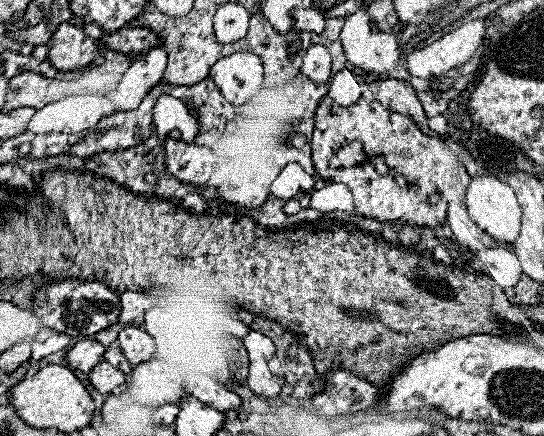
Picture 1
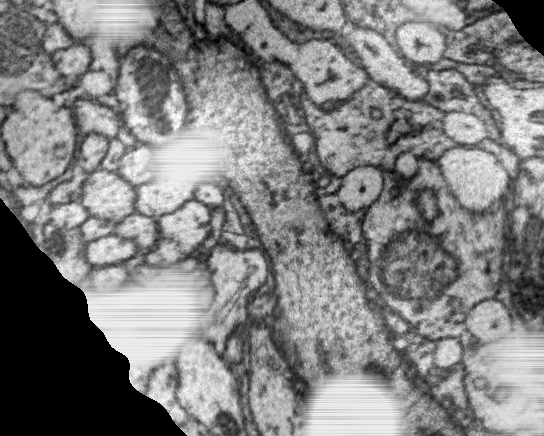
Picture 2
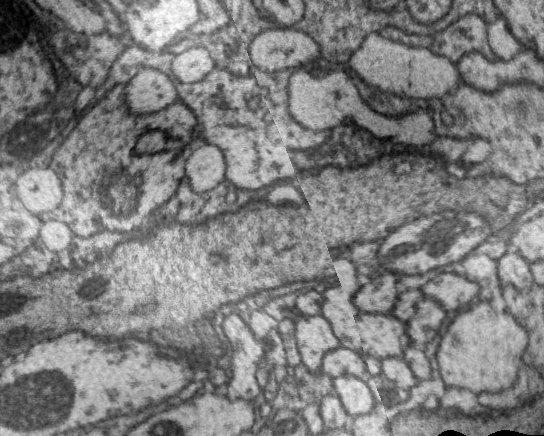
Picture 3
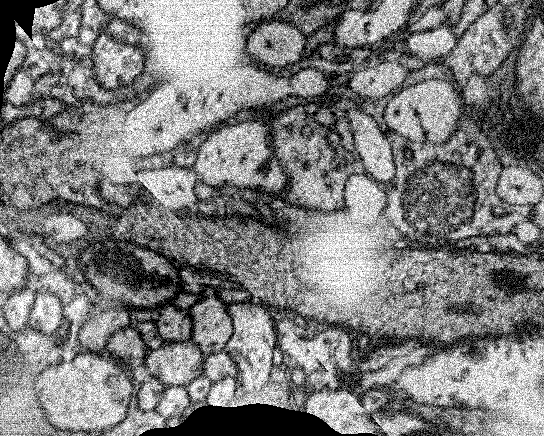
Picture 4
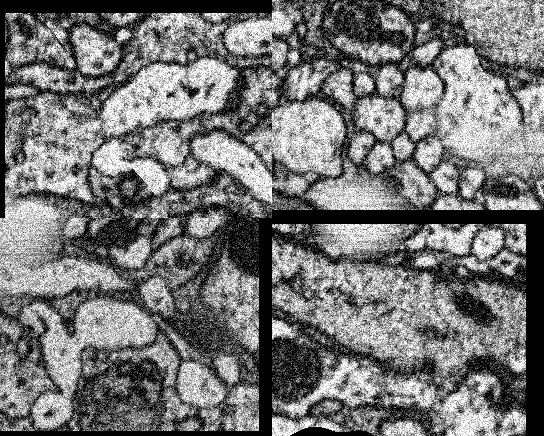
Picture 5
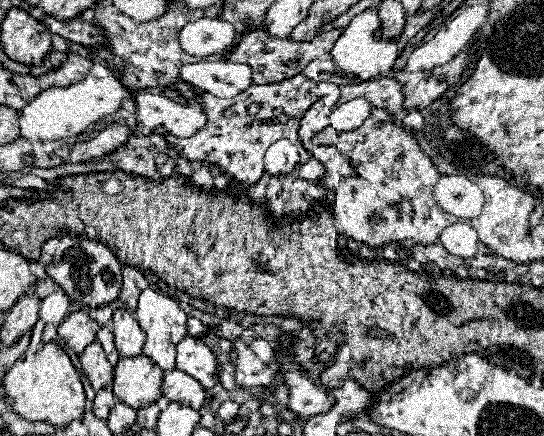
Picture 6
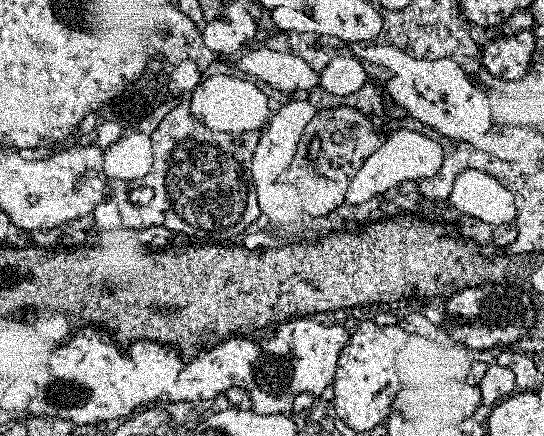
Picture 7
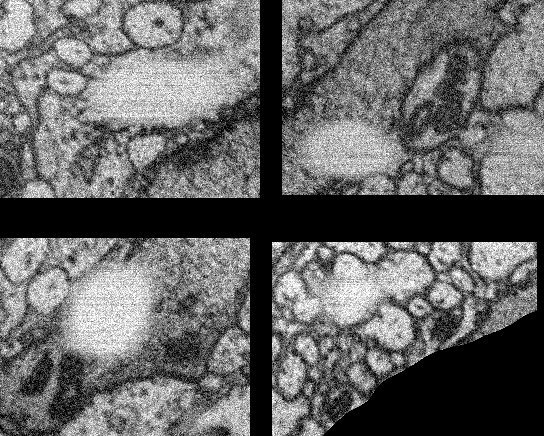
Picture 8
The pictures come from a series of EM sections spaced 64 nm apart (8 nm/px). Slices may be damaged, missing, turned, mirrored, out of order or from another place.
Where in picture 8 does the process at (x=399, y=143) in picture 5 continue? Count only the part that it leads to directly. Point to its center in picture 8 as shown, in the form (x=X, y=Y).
(x=419, y=306)

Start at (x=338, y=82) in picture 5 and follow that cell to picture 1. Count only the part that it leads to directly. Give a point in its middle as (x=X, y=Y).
(x=108, y=382)

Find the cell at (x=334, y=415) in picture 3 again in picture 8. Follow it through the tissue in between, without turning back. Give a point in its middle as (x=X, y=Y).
(x=378, y=360)

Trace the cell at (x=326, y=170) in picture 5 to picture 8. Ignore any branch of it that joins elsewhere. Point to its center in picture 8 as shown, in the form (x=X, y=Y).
(x=512, y=190)

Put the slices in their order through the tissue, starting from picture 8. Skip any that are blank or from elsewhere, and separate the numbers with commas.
8, 1, 6, 3, 2, 4, 7, 5

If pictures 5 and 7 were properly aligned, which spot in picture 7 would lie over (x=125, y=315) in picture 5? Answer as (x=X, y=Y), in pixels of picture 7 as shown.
(x=216, y=97)

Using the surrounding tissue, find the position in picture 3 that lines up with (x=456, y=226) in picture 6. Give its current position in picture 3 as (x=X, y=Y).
(x=54, y=218)

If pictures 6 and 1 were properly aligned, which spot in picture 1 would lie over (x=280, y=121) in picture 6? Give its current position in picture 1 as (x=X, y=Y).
(x=291, y=140)

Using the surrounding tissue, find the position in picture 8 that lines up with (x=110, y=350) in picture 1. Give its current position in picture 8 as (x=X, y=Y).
(x=439, y=178)

